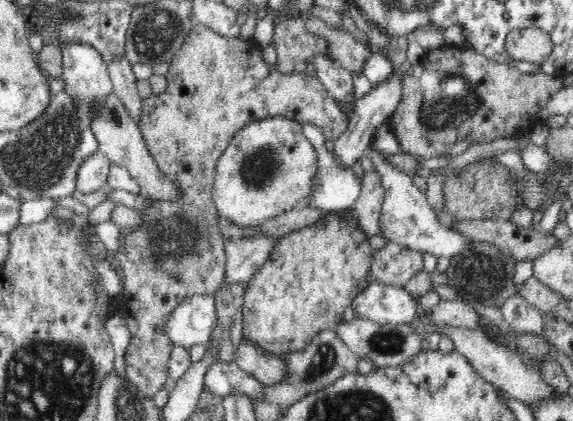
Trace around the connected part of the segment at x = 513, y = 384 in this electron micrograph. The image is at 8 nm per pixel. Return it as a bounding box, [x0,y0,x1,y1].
[436,326,554,405]

